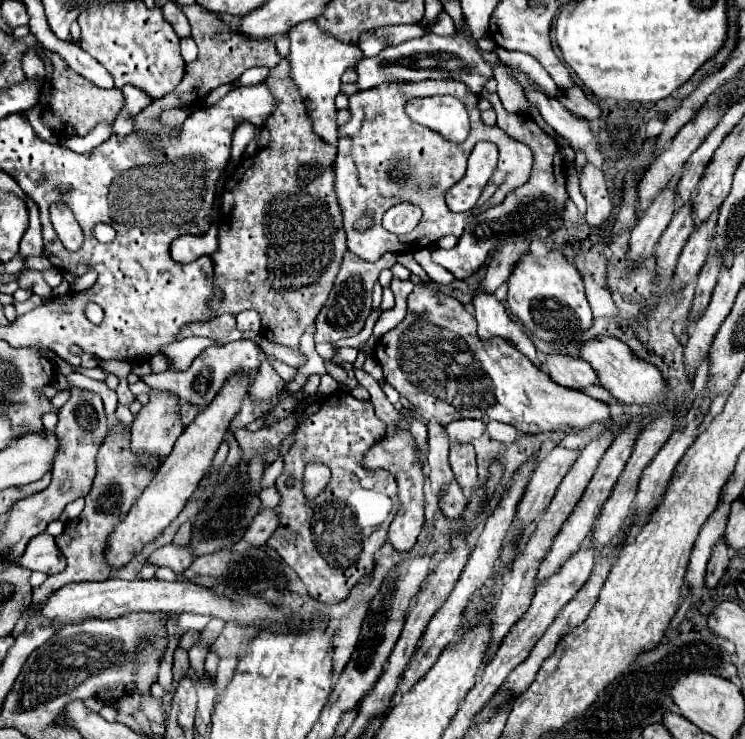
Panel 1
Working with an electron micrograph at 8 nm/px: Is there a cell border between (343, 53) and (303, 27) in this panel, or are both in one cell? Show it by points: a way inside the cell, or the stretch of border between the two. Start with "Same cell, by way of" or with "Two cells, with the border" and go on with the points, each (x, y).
Same cell, by way of (322, 45)

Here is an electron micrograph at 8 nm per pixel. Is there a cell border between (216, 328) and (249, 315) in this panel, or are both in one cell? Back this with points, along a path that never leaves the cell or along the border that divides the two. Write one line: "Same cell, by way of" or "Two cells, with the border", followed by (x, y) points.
Two cells, with the border (236, 315), (237, 327), (242, 332), (252, 331), (260, 334)

